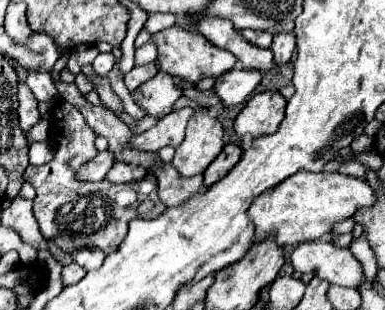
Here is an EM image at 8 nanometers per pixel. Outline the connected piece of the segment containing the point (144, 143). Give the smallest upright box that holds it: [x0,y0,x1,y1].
[130,106,194,152]

